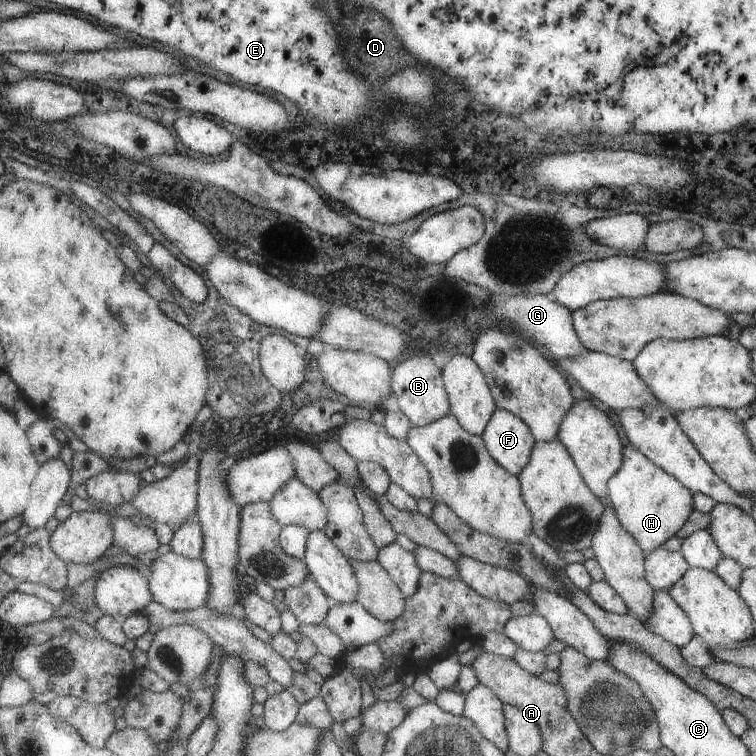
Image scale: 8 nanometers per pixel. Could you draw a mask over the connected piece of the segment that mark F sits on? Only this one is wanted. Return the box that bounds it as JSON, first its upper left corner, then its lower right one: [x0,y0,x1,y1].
[480,409,536,475]

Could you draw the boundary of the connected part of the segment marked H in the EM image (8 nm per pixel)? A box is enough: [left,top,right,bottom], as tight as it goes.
[606,444,694,553]

